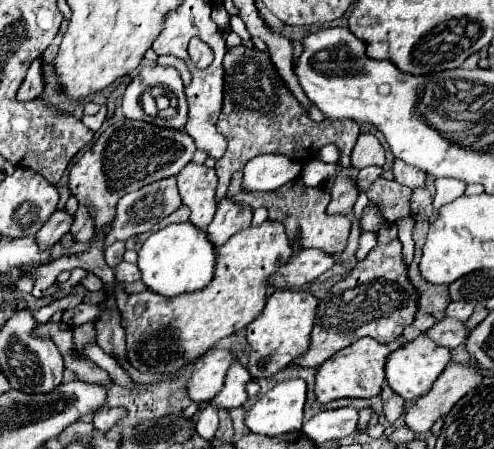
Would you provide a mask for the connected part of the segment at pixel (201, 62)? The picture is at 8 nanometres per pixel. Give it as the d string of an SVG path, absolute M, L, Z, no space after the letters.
M192 38L190 40L190 46L188 46L188 52L190 52L190 56L192 56L192 60L194 60L194 64L198 66L198 68L206 68L206 66L210 66L210 62L212 62L212 50L202 42L202 40L198 40L198 38Z

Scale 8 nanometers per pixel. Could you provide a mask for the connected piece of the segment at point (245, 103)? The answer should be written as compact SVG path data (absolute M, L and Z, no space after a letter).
M236 46L228 48L228 54L224 58L224 70L226 70L226 82L224 82L224 108L216 122L216 128L226 136L228 150L226 154L216 162L216 174L218 174L218 190L216 190L216 202L220 202L226 194L226 188L230 184L230 178L234 172L244 170L246 162L260 154L284 154L296 162L312 160L316 158L318 150L324 144L336 144L340 150L340 168L350 166L350 154L354 148L354 142L358 140L360 126L356 122L312 122L308 114L300 108L288 86L282 82L282 78L276 74L276 68L268 56L268 52L260 52L254 46Z

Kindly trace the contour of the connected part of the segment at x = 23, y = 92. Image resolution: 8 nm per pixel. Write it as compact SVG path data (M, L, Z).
M40 58L32 62L28 74L26 74L26 80L22 82L16 98L20 102L28 102L28 100L34 100L38 98L42 92L42 70L40 70Z

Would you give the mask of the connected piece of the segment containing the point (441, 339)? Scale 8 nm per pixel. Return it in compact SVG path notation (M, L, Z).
M444 318L444 320L436 322L426 334L434 342L438 342L440 346L446 346L446 348L452 350L452 348L456 348L456 346L466 342L466 338L470 334L470 328L464 322L458 322L454 318Z

